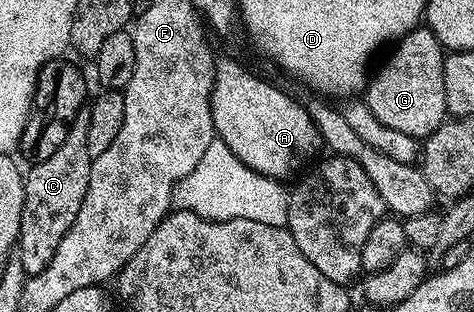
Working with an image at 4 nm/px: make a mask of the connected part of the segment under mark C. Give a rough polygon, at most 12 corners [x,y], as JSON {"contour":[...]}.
{"contour":[[89,111],[23,181],[17,254],[28,276],[53,262],[92,159]]}

